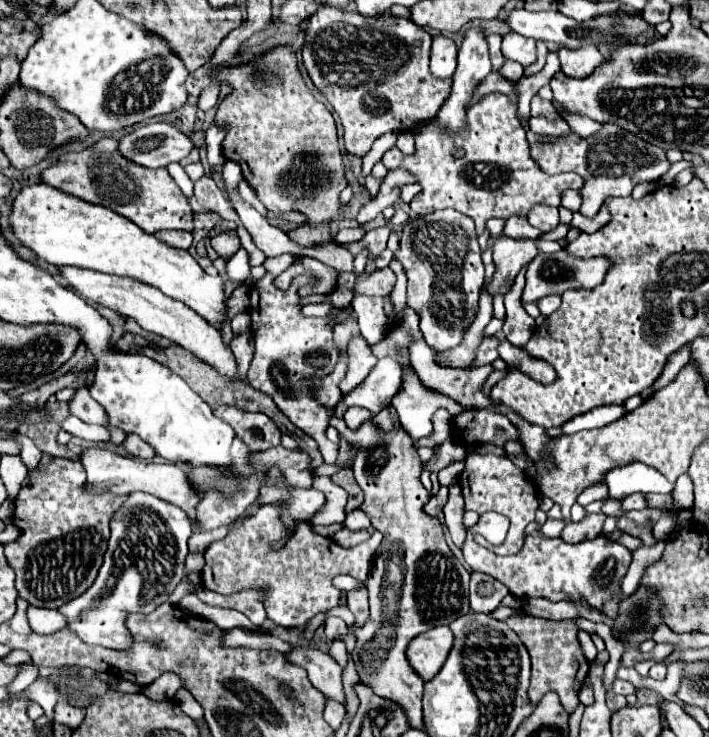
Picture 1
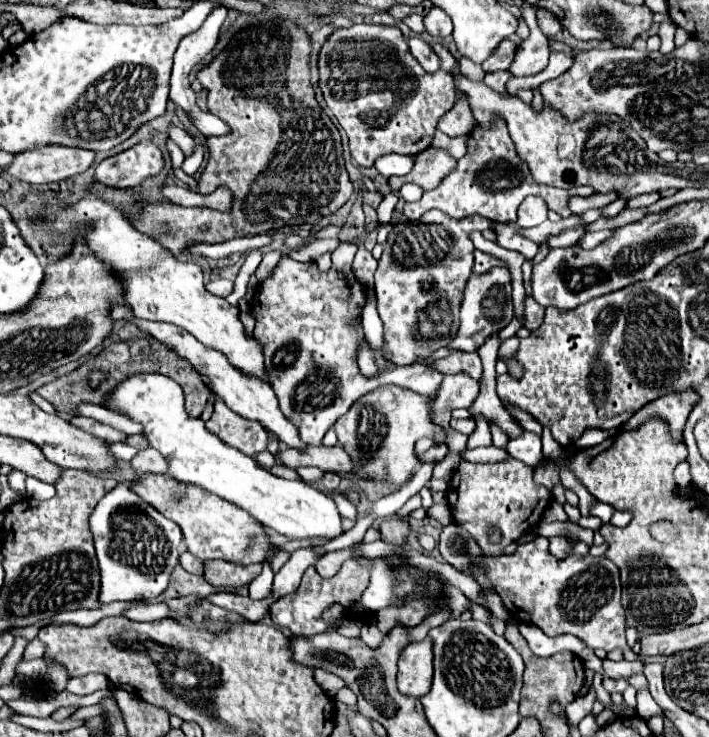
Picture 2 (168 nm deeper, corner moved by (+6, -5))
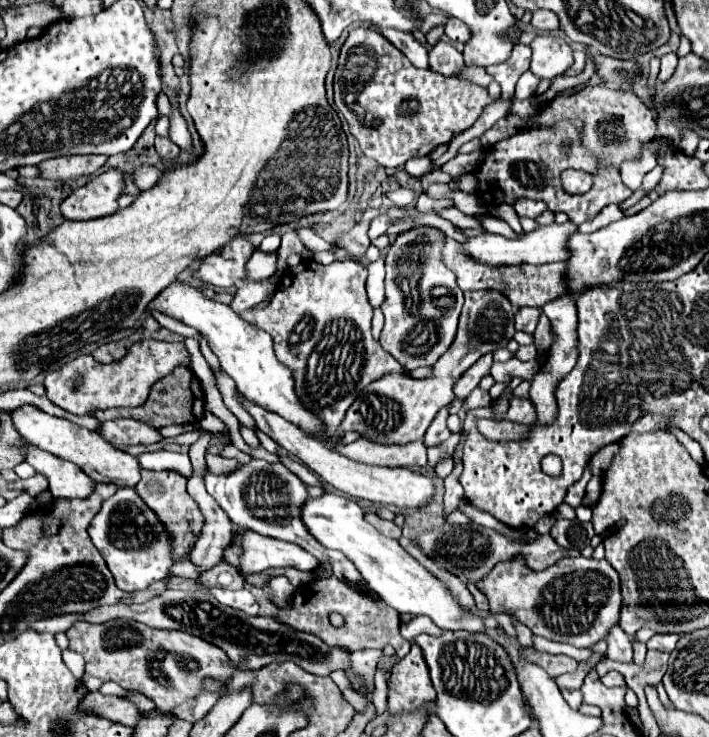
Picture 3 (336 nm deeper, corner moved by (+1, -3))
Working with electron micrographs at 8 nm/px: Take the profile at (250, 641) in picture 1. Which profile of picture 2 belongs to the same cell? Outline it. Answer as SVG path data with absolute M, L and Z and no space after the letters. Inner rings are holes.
M313 668L313 670L315 681L320 687L323 687L325 693L337 695L337 691L339 691L341 687L347 687L347 683L345 683L341 677L337 677L337 675L333 675L333 673L327 673L319 668Z

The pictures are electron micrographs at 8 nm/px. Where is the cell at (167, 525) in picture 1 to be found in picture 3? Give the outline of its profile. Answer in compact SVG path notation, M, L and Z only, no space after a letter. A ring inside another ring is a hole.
M120 487L102 503L102 509L92 519L88 533L112 571L118 589L122 591L134 593L146 589L150 583L164 579L170 567L176 563L172 555L172 535L132 487Z

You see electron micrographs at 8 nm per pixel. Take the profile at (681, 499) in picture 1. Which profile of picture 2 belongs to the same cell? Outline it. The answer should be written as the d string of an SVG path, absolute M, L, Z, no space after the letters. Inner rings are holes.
M683 461L677 469L675 469L675 479L677 479L677 485L681 489L687 489L691 485L691 473L689 473L689 463Z

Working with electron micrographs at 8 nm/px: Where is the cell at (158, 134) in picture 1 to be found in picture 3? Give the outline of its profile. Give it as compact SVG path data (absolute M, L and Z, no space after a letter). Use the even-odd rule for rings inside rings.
M108 169L90 179L82 189L76 189L64 199L60 211L66 219L98 219L112 215L118 209L118 197L126 187L128 175L120 169Z

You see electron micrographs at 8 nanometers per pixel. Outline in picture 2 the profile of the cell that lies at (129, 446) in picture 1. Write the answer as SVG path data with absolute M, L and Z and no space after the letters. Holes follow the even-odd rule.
M143 449L137 453L137 457L133 457L131 461L135 475L145 475L145 473L167 473L167 461L163 459L163 455L159 455L159 451L155 449Z

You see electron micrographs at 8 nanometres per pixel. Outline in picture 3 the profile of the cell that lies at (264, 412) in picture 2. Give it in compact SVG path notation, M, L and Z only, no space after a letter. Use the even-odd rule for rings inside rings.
M236 393L236 395L238 395L238 401L242 403L242 407L254 417L254 421L258 423L258 429L262 433L272 437L290 455L296 455L304 465L308 465L314 473L318 473L334 489L350 493L352 497L358 497L358 499L368 499L368 501L376 501L376 503L382 503L382 505L398 505L398 507L416 507L416 505L426 503L432 497L434 487L432 487L430 477L402 469L402 467L390 469L390 467L370 467L370 465L364 465L364 463L356 463L356 461L336 453L336 451L328 449L324 443L310 437L298 425L286 421L278 413L272 413L272 411L260 407L260 405L248 401L242 393Z

